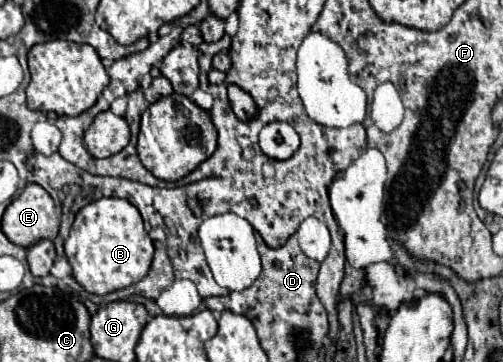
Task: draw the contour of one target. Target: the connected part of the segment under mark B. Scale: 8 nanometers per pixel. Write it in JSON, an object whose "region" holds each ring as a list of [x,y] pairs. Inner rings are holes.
{"region":[[[100,198],[76,214],[64,250],[72,266],[72,276],[84,290],[92,294],[110,294],[140,282],[148,274],[154,242],[144,230],[140,212],[128,200]]]}

